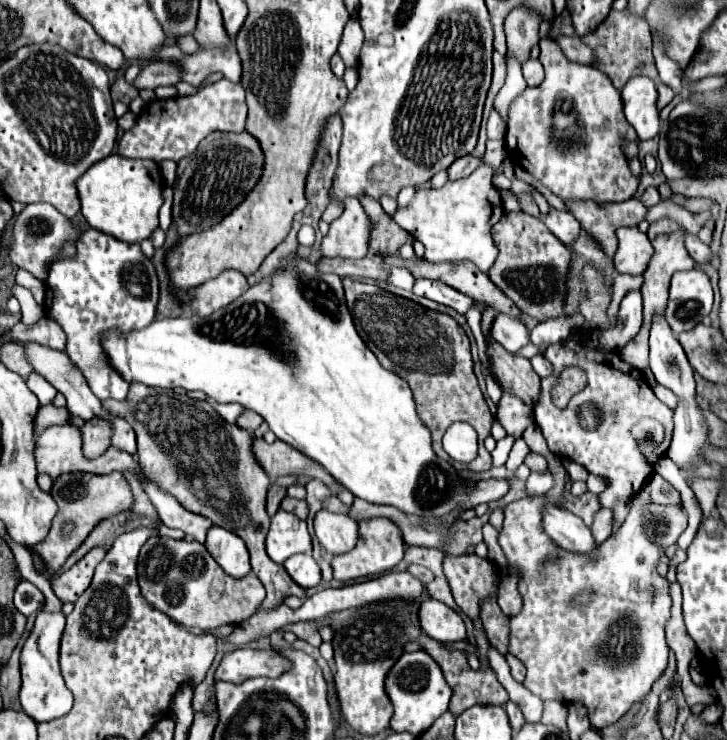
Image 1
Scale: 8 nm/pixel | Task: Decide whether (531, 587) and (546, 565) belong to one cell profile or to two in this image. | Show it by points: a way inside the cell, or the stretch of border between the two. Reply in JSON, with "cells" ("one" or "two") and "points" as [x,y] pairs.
{"cells":"one","points":[[541,578]]}

